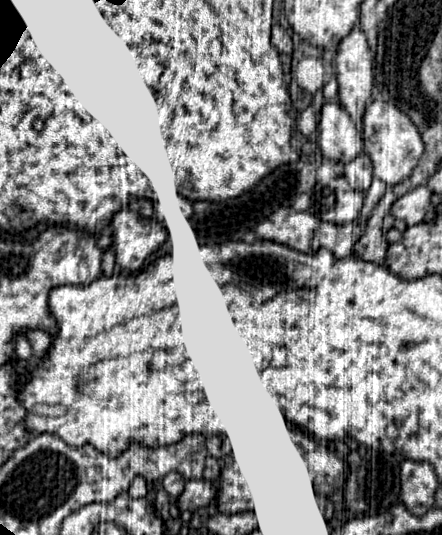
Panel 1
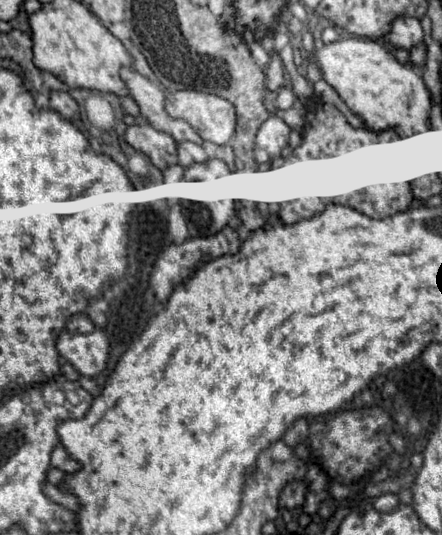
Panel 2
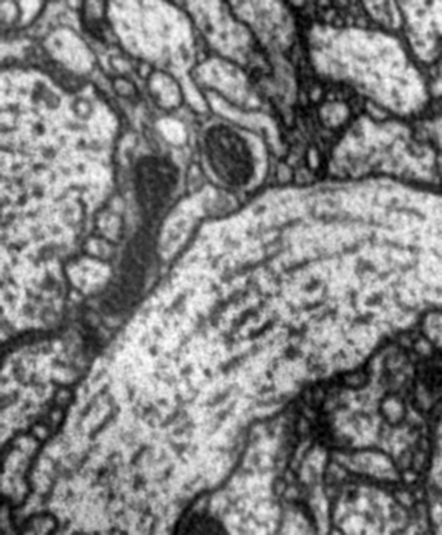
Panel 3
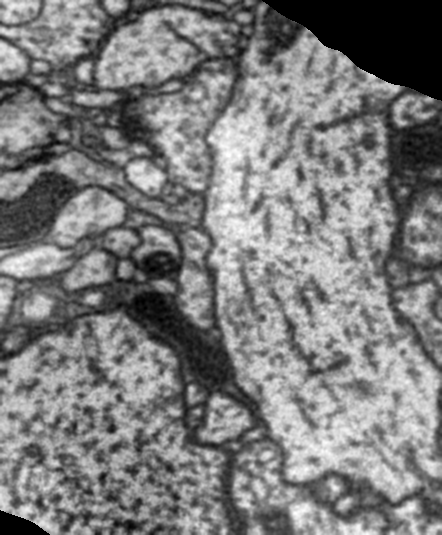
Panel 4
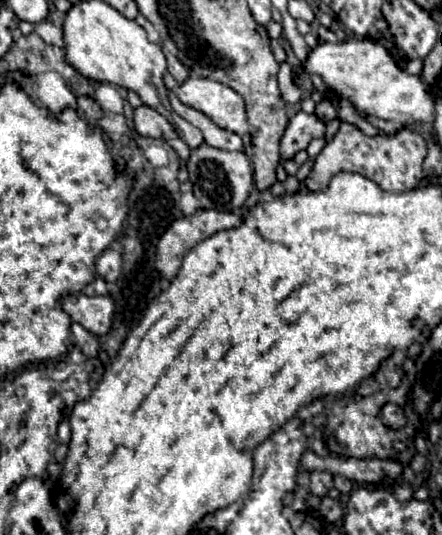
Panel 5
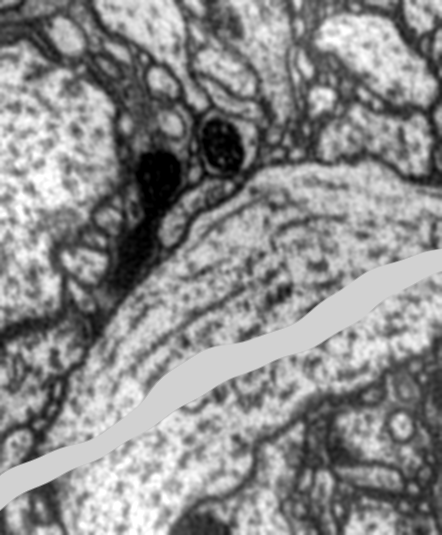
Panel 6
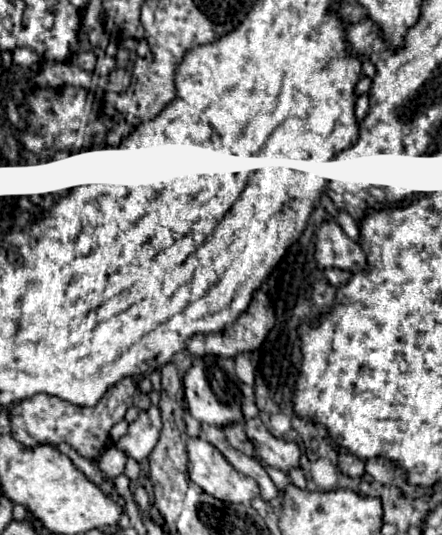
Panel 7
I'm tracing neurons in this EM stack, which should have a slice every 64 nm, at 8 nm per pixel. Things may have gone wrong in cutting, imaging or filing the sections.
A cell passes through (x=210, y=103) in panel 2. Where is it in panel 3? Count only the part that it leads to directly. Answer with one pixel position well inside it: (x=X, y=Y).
(x=230, y=80)

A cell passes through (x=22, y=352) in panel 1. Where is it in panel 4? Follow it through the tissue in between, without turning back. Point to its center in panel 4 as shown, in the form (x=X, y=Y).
(x=345, y=504)

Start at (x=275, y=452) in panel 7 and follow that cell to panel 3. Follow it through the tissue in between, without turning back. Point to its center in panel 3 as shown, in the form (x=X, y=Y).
(x=163, y=88)

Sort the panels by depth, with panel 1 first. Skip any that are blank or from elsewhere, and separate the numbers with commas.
1, 4, 2, 7, 5, 6, 3

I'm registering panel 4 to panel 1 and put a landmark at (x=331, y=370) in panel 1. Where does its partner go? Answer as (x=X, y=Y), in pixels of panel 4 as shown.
(x=326, y=218)

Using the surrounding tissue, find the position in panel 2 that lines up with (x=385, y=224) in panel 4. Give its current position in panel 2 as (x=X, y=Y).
(x=336, y=396)

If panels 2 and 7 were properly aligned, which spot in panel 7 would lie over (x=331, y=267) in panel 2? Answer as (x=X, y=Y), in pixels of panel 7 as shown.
(x=87, y=337)

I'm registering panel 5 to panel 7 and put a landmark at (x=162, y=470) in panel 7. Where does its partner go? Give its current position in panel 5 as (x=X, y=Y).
(x=276, y=103)

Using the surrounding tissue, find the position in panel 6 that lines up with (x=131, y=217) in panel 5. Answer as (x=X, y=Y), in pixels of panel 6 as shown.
(x=142, y=184)

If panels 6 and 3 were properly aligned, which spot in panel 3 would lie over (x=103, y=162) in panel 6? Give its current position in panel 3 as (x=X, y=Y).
(x=110, y=176)

